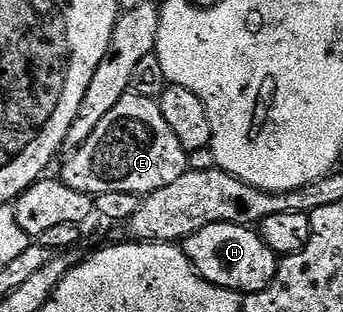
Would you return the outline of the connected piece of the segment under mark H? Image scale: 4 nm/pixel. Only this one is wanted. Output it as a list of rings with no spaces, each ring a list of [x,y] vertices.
[[[215,224],[190,234],[182,242],[186,258],[206,282],[231,292],[247,294],[266,290],[276,277],[281,257],[260,237],[259,231],[243,224]]]

